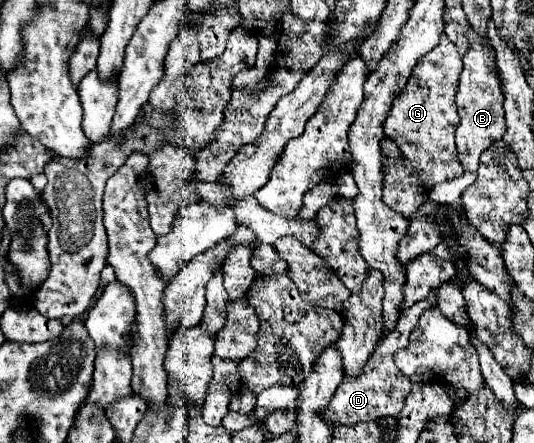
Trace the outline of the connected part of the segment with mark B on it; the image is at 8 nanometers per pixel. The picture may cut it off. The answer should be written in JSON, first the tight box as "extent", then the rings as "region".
{"extent":[456,27,506,172],"region":[[[472,27],[466,31],[466,39],[470,43],[470,51],[466,51],[466,55],[462,57],[464,69],[460,75],[460,83],[458,83],[458,95],[456,95],[456,105],[458,105],[458,113],[460,113],[460,125],[456,129],[456,145],[460,145],[458,149],[458,157],[465,171],[476,172],[479,167],[480,155],[490,149],[490,145],[496,139],[504,137],[506,131],[506,123],[504,123],[504,95],[500,89],[500,79],[494,67],[494,55],[492,49],[486,45],[484,37],[478,35]]]}

